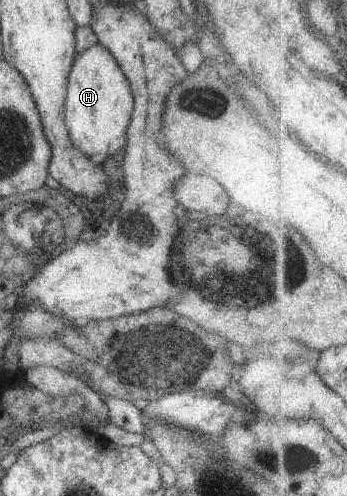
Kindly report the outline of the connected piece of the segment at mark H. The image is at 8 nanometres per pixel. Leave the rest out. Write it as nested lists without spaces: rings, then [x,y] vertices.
[[[100,43],[75,54],[67,76],[64,120],[68,138],[74,148],[88,156],[92,164],[124,148],[126,128],[133,111],[133,94],[129,82],[114,57]]]

